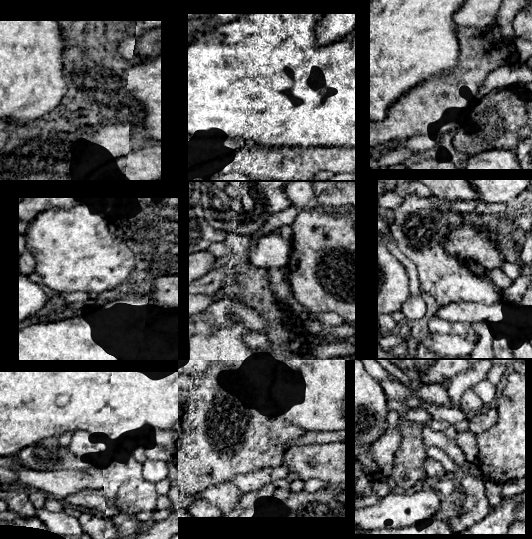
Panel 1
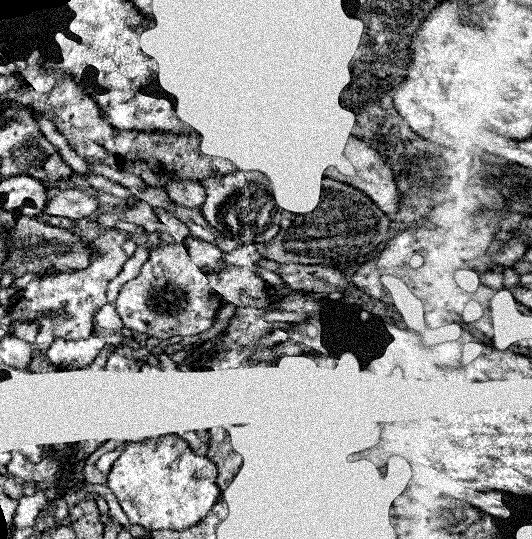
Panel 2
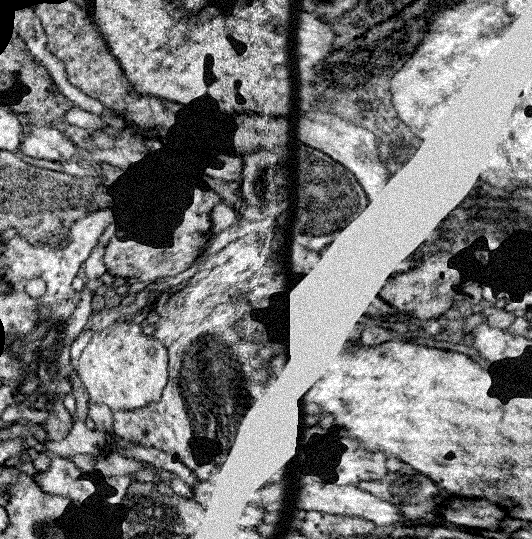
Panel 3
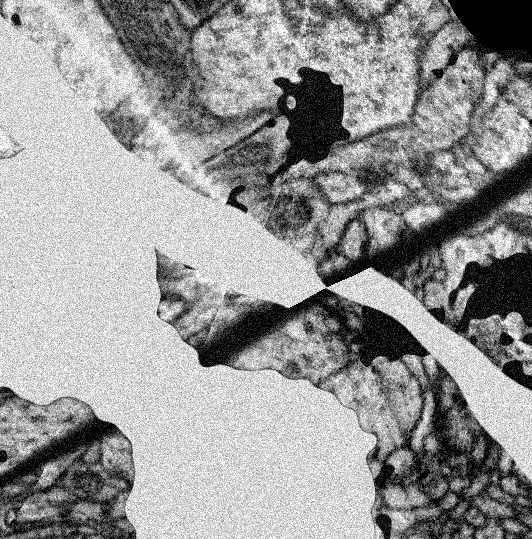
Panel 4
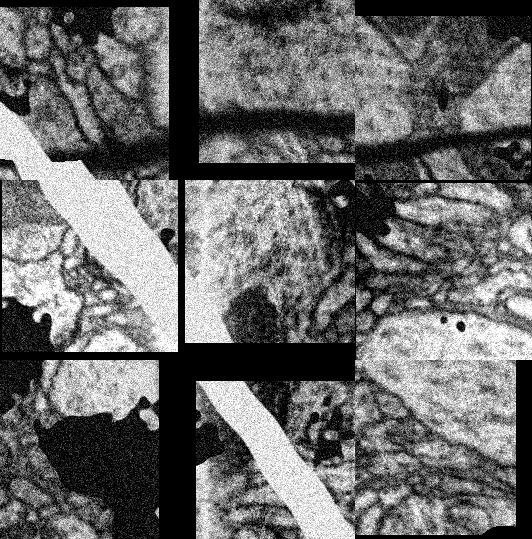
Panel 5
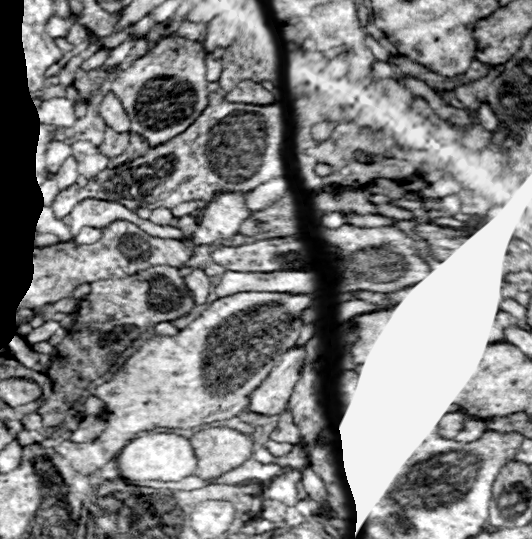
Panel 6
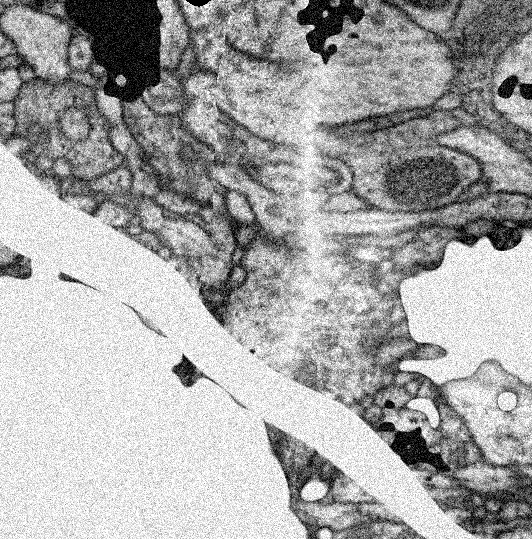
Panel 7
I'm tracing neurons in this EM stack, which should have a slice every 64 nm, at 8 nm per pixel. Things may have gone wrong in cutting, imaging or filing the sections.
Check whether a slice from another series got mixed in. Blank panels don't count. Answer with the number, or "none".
6

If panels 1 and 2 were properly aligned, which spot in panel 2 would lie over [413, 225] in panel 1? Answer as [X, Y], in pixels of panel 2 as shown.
[111, 245]

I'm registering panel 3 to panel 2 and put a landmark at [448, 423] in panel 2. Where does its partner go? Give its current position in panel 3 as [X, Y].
[447, 420]

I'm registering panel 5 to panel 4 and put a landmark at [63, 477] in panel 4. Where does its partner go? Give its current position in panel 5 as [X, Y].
[431, 431]

